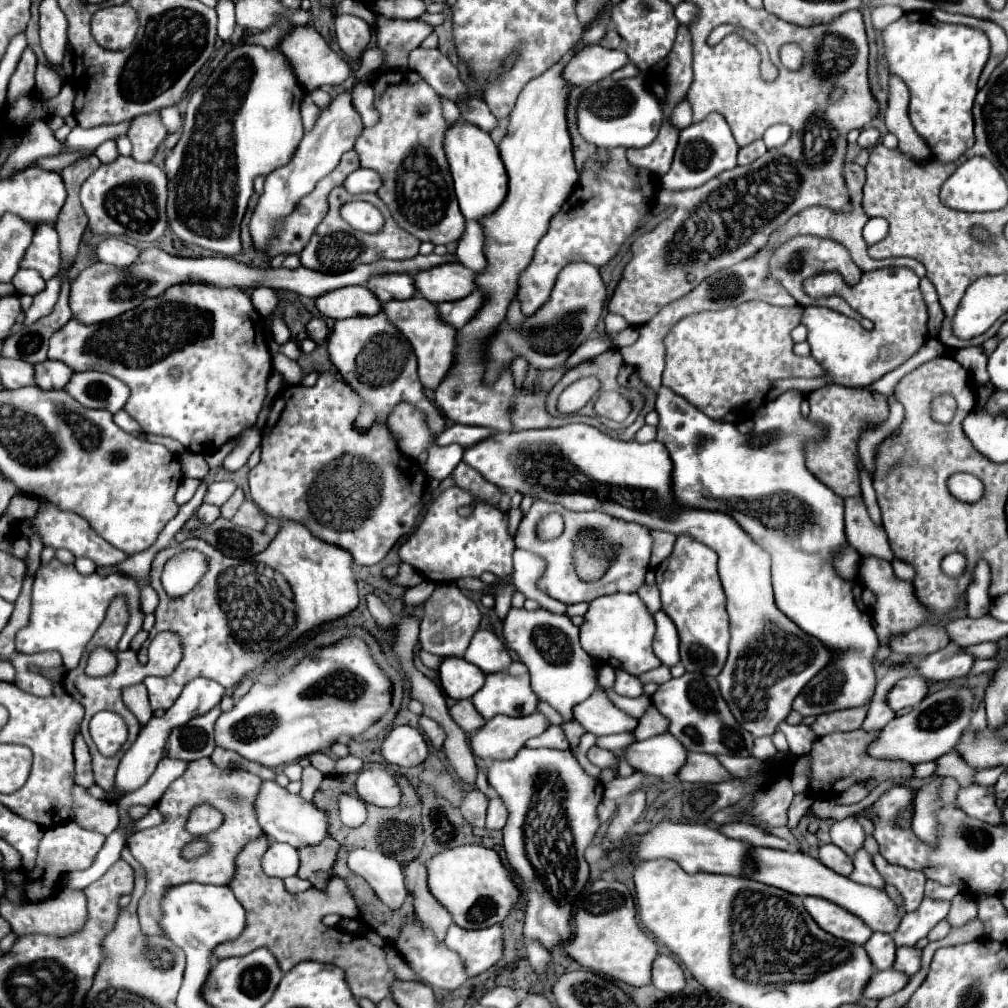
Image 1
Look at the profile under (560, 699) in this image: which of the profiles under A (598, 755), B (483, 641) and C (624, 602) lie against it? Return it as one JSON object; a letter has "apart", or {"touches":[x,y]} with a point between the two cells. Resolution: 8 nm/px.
{"A":"apart","B":{"touches":[505,646]},"C":{"touches":[582,648]}}

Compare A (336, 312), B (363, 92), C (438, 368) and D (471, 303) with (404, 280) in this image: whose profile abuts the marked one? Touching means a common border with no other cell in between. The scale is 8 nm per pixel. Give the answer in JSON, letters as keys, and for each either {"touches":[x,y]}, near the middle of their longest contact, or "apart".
{"A":{"touches":[375,294]},"B":"apart","C":{"touches":[399,299]},"D":"apart"}

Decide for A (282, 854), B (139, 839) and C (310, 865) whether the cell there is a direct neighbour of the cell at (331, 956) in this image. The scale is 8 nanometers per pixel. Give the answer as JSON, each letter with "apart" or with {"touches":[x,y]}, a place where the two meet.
{"A":{"touches":[262,866]},"B":{"touches":[239,853]},"C":{"touches":[326,886]}}

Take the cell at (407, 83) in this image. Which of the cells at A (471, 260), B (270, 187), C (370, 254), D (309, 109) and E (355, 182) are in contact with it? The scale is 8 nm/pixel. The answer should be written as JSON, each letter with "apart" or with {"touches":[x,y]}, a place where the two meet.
{"A":{"touches":[463,232]},"B":{"touches":[357,138]},"C":{"touches":[396,220]},"D":"apart","E":{"touches":[377,172]}}

